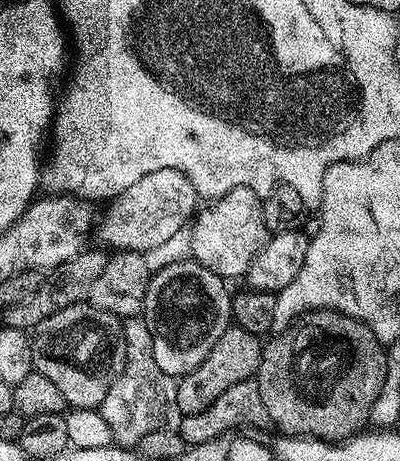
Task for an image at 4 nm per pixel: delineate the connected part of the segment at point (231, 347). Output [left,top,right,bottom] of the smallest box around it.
[177,325,263,415]

